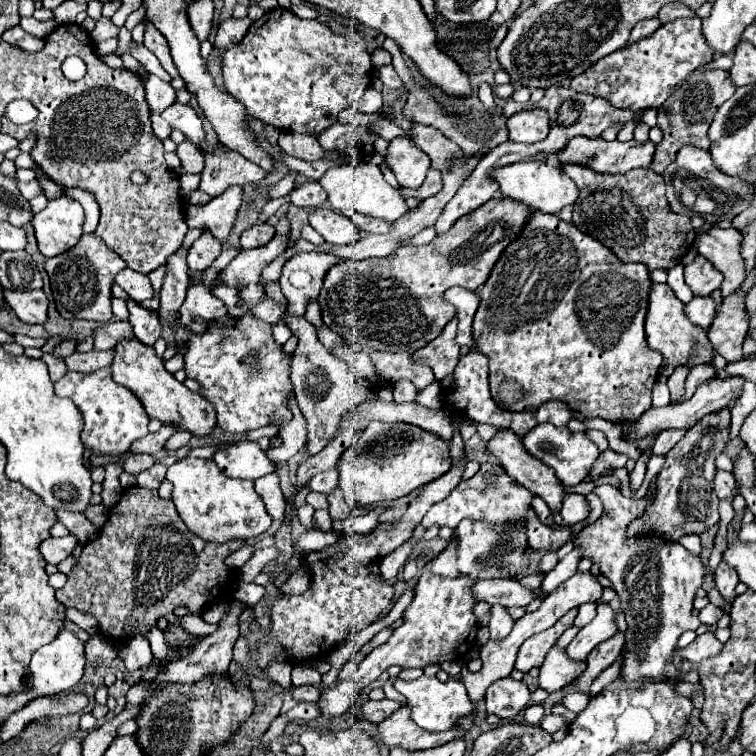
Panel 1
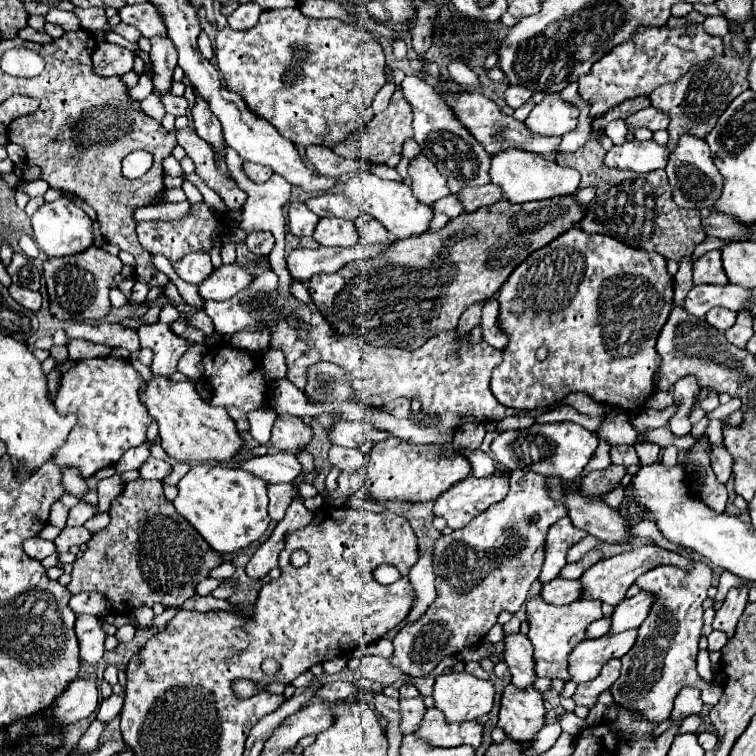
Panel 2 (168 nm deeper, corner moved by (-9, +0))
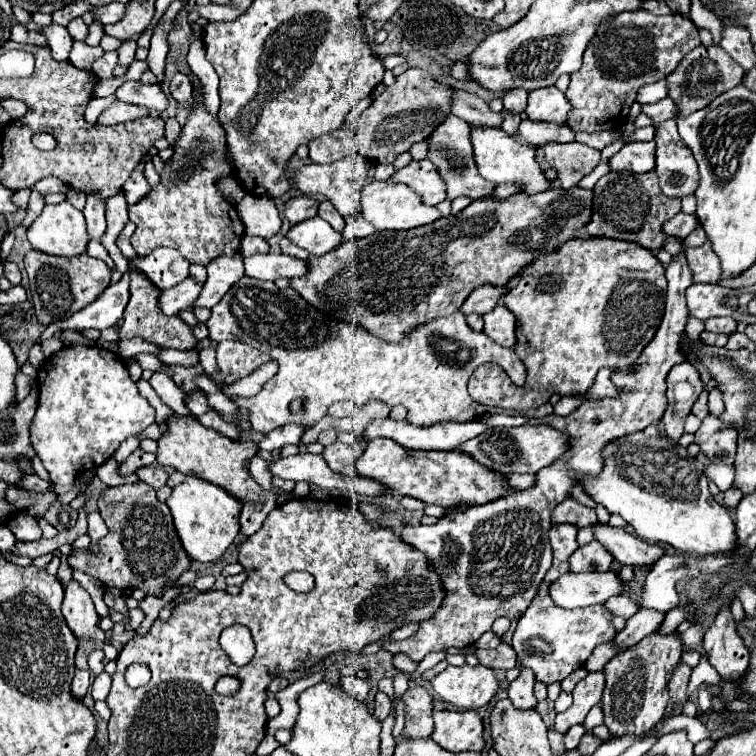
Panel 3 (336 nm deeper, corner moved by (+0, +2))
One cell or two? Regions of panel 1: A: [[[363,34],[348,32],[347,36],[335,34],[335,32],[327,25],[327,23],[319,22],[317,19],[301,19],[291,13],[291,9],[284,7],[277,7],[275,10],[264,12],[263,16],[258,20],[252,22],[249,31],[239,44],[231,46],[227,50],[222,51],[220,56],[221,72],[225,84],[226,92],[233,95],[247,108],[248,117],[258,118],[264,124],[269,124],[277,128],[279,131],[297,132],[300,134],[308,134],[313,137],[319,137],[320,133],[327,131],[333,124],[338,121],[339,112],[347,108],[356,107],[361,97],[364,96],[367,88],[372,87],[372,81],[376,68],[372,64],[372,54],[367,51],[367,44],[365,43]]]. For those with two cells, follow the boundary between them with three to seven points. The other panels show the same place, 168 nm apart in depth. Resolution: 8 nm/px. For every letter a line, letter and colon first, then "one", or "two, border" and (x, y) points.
A: one

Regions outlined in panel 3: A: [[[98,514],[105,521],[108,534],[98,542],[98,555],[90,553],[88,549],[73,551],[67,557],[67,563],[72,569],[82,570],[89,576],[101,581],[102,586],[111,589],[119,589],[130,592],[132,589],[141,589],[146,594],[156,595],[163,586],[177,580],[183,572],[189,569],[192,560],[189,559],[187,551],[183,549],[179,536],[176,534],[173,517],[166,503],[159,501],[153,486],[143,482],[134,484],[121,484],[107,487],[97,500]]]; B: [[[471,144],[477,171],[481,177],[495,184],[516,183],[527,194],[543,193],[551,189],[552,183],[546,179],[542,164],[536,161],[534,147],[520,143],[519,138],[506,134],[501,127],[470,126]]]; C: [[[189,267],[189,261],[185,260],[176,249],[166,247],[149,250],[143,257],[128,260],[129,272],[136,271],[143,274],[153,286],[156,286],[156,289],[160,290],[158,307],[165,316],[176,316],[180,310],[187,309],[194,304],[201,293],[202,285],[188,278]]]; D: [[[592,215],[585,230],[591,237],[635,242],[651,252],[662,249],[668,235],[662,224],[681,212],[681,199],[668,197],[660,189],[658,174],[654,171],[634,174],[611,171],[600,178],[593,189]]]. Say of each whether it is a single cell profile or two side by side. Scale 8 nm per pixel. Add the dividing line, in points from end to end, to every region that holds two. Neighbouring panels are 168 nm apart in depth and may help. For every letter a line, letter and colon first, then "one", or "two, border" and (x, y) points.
A: one
B: one
C: two, border (187, 277), (173, 285), (160, 291)
D: one

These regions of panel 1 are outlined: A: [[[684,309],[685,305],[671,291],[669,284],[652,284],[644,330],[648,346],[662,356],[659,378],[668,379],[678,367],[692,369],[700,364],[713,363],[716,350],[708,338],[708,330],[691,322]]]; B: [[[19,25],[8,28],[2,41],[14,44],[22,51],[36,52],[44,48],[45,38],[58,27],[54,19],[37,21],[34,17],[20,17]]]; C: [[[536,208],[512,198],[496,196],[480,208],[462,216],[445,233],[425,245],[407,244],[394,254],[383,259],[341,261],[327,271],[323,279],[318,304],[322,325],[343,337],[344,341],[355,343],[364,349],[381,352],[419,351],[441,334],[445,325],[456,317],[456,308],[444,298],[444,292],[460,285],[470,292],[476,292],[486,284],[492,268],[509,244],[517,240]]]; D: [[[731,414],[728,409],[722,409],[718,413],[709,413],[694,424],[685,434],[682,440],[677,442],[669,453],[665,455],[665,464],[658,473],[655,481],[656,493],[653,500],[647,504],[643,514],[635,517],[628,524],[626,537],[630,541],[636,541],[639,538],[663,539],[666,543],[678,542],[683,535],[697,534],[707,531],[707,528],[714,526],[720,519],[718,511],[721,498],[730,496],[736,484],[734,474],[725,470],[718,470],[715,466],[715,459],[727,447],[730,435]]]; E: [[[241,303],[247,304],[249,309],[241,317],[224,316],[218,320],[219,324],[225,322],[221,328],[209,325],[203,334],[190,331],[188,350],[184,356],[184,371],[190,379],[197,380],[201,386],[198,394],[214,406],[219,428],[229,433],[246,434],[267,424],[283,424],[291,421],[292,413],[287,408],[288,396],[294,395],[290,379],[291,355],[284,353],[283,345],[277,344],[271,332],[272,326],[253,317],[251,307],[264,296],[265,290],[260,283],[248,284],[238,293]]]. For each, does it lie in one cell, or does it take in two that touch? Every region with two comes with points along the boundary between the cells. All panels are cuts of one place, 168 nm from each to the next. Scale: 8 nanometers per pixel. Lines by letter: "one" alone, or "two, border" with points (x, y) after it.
A: one
B: two, border (20, 25), (22, 29), (43, 40)
C: one
D: two, border (718, 470), (714, 473), (711, 482), (714, 494), (719, 500)
E: one

